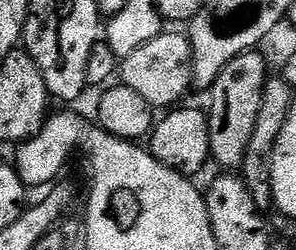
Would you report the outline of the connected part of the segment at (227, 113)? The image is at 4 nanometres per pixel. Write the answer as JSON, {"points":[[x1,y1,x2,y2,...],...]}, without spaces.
{"points":[[261,49,245,50,214,82,209,91,210,106,210,157,222,168,241,167,244,156,248,152,248,140,252,140,252,132,256,129,256,116,260,116,260,100,264,96,264,88,268,71,266,58]]}

